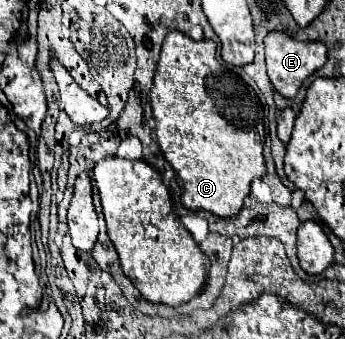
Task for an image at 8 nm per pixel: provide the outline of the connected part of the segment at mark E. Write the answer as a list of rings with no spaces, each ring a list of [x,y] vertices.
[[[271,31],[265,37],[265,61],[267,61],[267,75],[273,87],[283,97],[295,97],[301,83],[317,69],[321,69],[327,61],[327,47],[319,41],[297,41],[285,35],[283,31]]]

